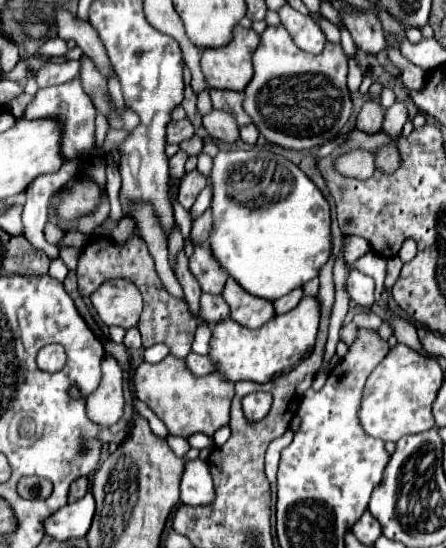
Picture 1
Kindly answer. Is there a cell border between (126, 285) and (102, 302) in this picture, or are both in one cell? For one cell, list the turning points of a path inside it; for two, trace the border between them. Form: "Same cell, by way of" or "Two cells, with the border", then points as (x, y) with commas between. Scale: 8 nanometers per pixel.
Same cell, by way of (105, 298)

